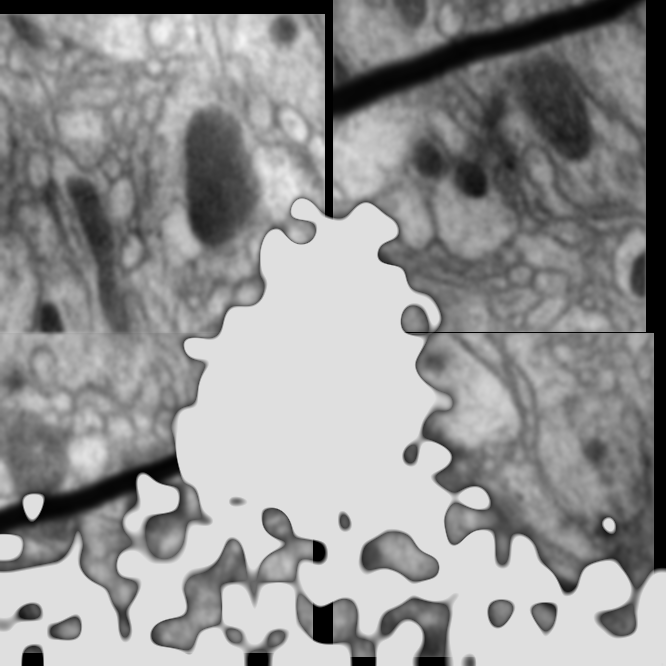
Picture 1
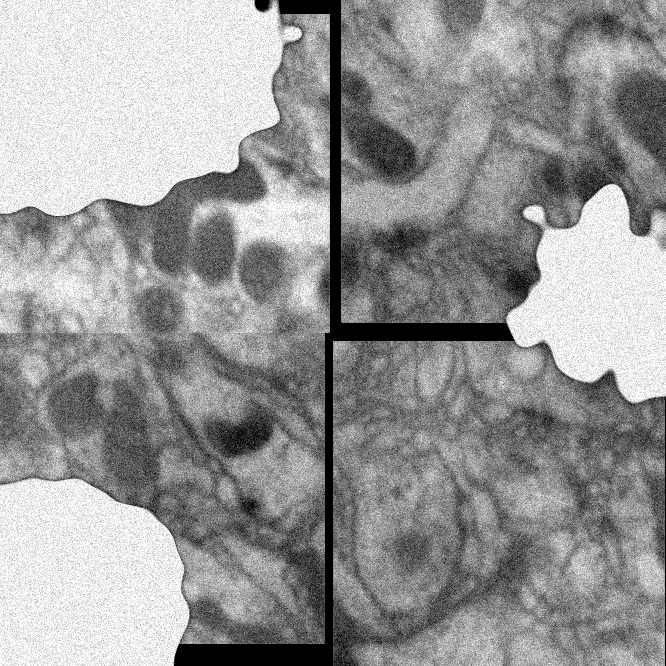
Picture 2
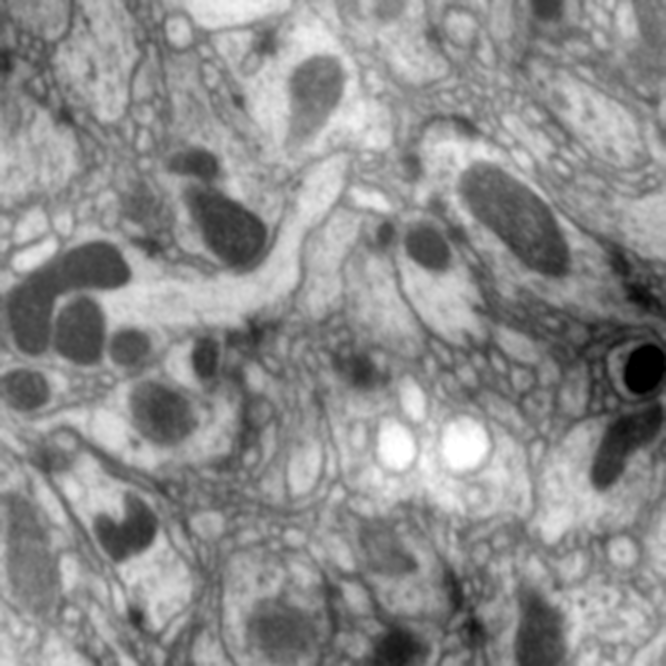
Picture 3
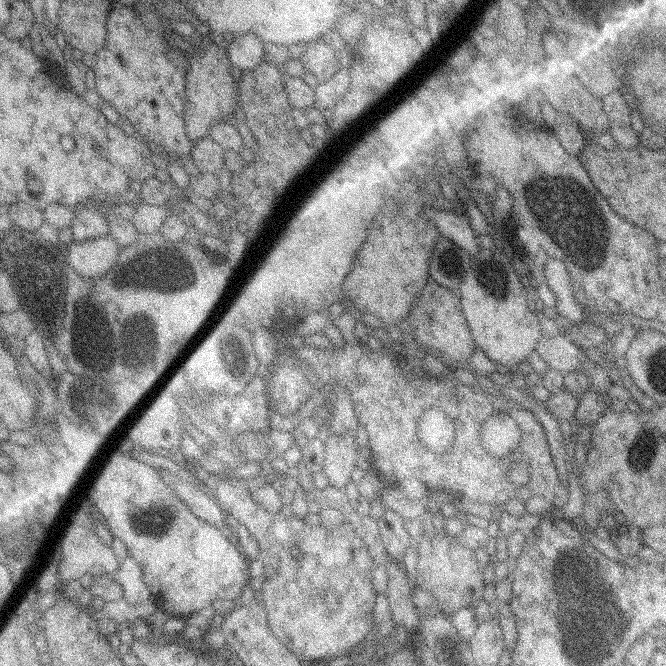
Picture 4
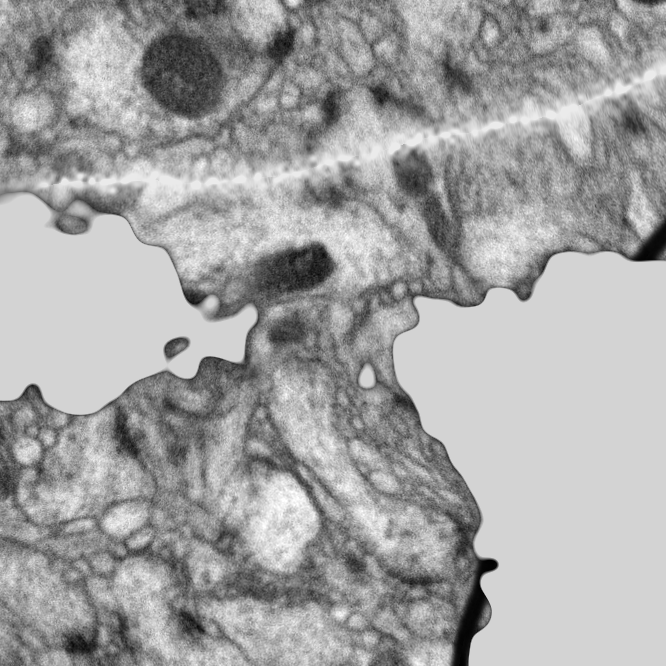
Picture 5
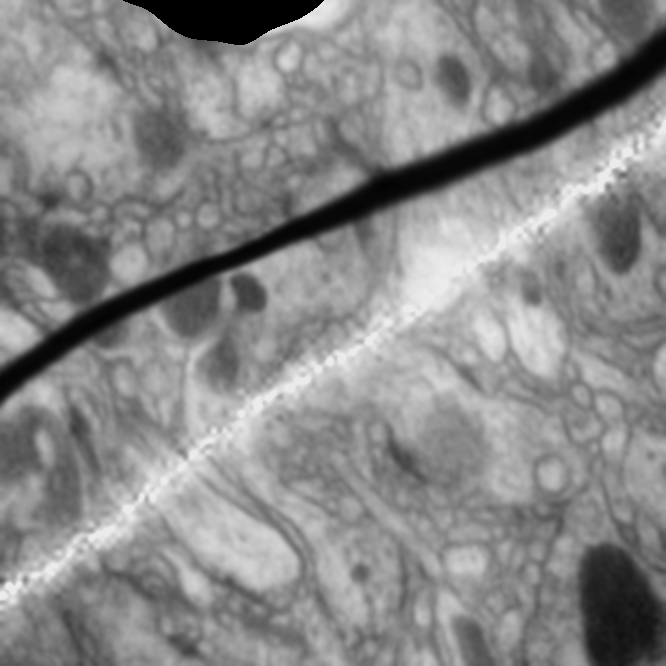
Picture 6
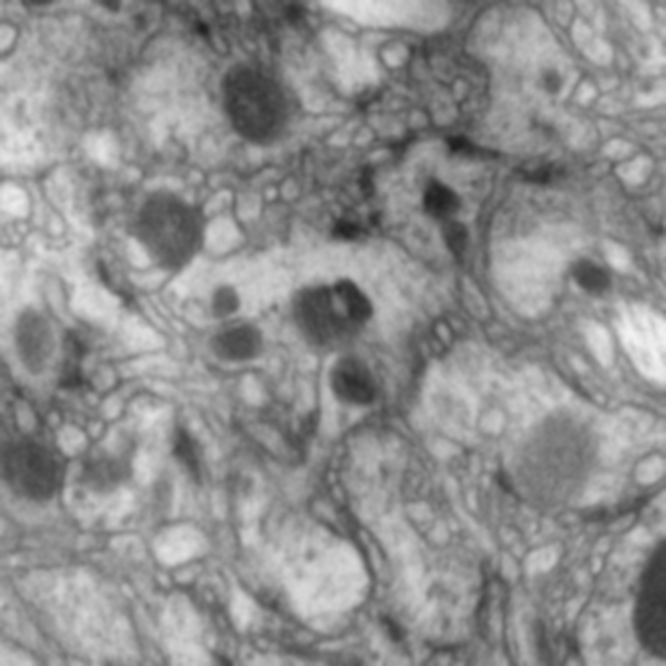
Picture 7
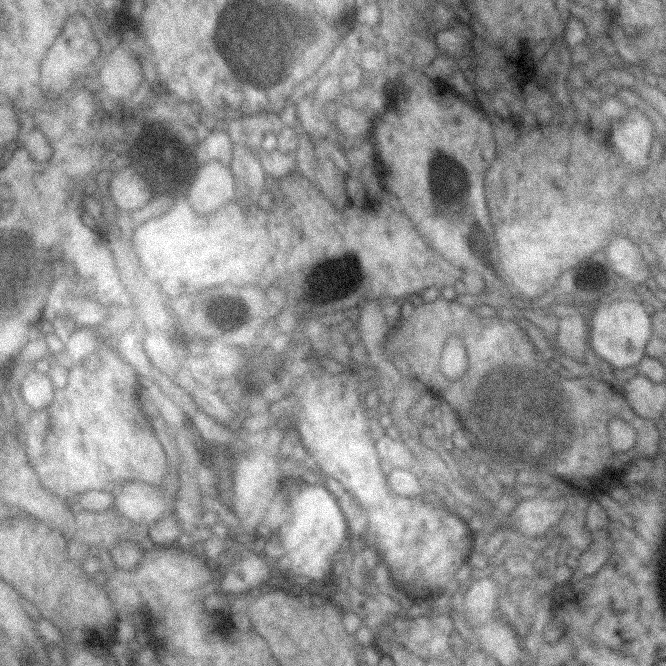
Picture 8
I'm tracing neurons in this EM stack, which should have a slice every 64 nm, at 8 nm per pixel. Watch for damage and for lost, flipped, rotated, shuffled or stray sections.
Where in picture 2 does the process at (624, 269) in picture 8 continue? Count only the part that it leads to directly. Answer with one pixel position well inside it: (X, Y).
(545, 142)

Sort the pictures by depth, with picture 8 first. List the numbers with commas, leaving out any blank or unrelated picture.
8, 5, 7, 6, 1, 4, 2, 3

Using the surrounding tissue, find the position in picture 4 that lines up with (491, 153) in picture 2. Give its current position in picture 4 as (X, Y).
(382, 223)

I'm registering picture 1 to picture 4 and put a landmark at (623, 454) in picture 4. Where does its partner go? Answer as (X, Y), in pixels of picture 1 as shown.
(266, 25)

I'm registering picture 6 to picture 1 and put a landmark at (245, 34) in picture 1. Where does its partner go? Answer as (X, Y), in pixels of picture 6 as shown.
(632, 481)

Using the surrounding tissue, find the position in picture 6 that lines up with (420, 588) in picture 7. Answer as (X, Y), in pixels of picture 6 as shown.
(344, 570)

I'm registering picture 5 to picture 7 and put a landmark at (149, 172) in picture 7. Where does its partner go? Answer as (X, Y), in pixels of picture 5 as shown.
(62, 136)

